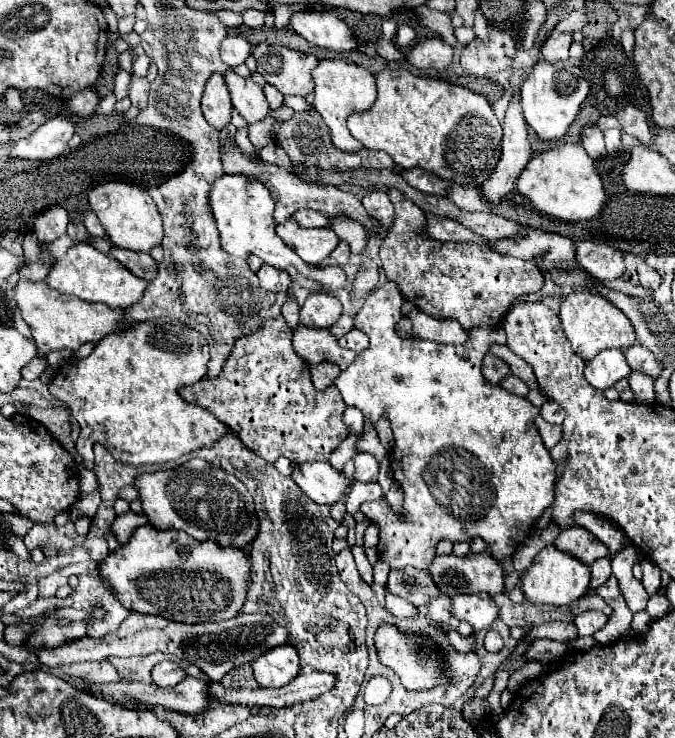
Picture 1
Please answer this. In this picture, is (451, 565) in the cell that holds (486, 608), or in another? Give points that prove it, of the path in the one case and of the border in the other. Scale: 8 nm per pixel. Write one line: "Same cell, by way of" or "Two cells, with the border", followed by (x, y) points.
Two cells, with the border (451, 597), (459, 596), (460, 594), (477, 594), (478, 592), (487, 592), (490, 593), (490, 596), (495, 597)

